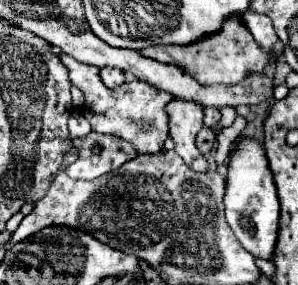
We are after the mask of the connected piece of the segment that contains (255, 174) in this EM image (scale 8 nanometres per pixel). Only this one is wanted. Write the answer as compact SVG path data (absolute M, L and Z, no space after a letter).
M243 137L231 149L223 205L225 205L225 219L233 229L235 237L239 239L239 243L253 257L271 259L277 243L277 229L279 229L279 199L277 199L277 187L265 151L261 143L253 137Z

